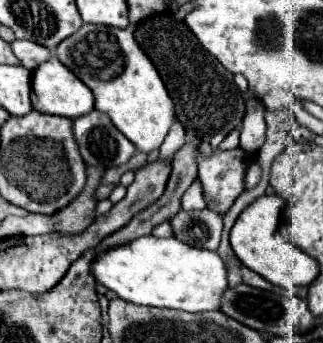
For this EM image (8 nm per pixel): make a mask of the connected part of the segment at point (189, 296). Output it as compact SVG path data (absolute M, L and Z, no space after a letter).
M152 234L96 254L96 260L92 260L92 276L126 302L186 312L218 310L220 296L228 286L224 262L216 252Z

